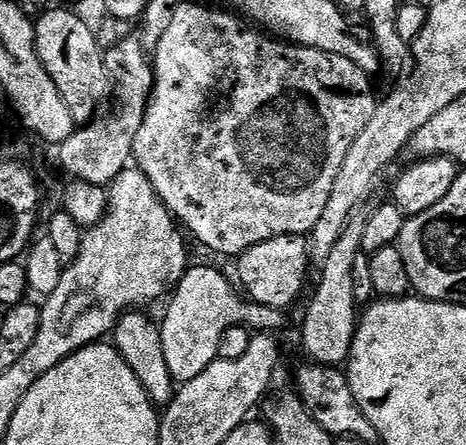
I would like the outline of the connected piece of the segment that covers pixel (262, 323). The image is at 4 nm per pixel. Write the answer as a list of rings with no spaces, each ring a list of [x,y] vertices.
[[[193,265],[185,272],[169,299],[171,302],[166,316],[160,324],[166,366],[175,383],[181,384],[196,378],[218,358],[218,345],[226,330],[243,327],[256,334],[273,331],[272,324],[277,322],[279,313],[256,301],[246,298],[242,300],[235,291],[237,292],[235,285],[232,286],[214,268]]]

